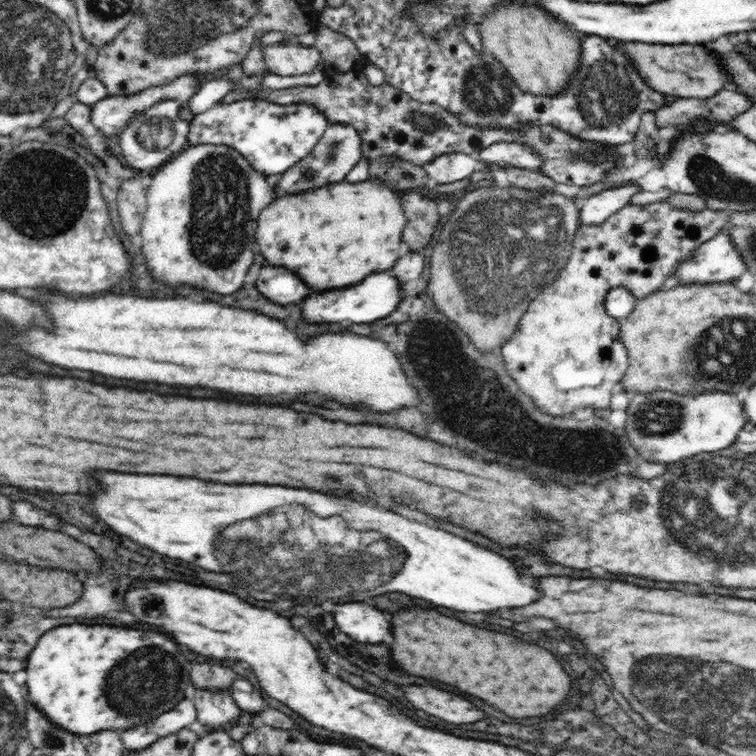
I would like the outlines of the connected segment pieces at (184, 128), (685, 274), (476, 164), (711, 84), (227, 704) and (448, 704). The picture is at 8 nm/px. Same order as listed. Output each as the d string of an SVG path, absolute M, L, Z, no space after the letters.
M168 99L158 101L144 112L134 116L117 134L118 144L122 148L122 156L126 164L138 170L154 170L166 164L172 154L182 152L189 145L188 135L190 122L181 116L180 101Z
M721 232L698 246L696 250L679 262L673 272L682 284L734 282L747 271L741 254L730 237Z
M461 152L438 155L432 162L424 164L423 168L430 176L431 182L440 184L452 184L468 178L473 172L489 170L474 156Z
M607 39L608 44L617 46L636 67L639 77L662 95L682 98L710 98L720 90L733 89L733 78L723 70L715 54L703 45L691 44L650 44L644 42L624 42Z
M196 688L192 700L197 710L197 728L208 733L232 729L242 714L228 690Z
M404 686L404 696L418 708L424 710L444 722L452 724L464 724L464 722L476 722L482 718L482 712L472 708L468 700L462 696L432 688L432 686Z

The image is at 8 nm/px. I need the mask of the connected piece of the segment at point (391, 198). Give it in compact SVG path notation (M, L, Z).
M369 176L365 181L356 184L348 184L347 180L340 181L338 184L318 188L316 192L284 196L272 202L258 218L256 242L260 254L266 258L268 264L292 270L310 288L346 288L362 282L368 274L392 268L394 262L400 258L400 236L407 225L407 217L400 216L400 204L394 189L380 178Z

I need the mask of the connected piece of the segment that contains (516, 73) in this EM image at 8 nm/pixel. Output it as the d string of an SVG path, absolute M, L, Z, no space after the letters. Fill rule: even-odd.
M514 2L492 13L477 24L483 48L496 57L518 88L536 96L564 93L580 64L581 39L576 31L535 4Z

